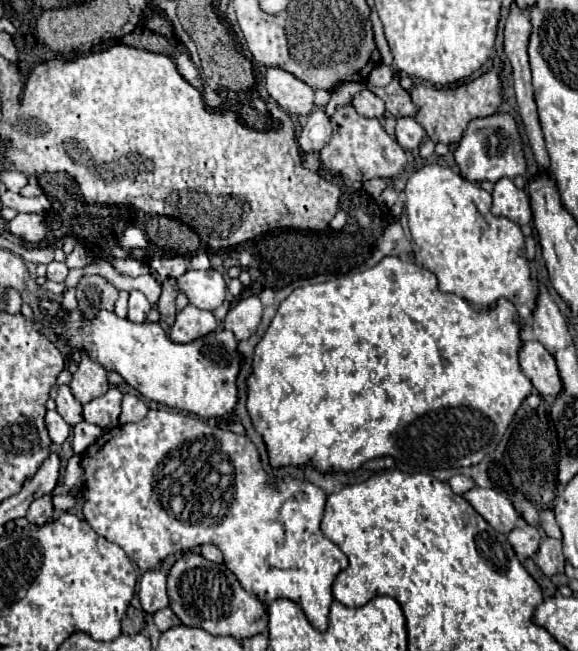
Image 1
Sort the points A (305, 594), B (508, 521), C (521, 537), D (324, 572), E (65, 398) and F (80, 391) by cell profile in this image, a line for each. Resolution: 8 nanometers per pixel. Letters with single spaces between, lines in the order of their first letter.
A D
B
C
E
F

